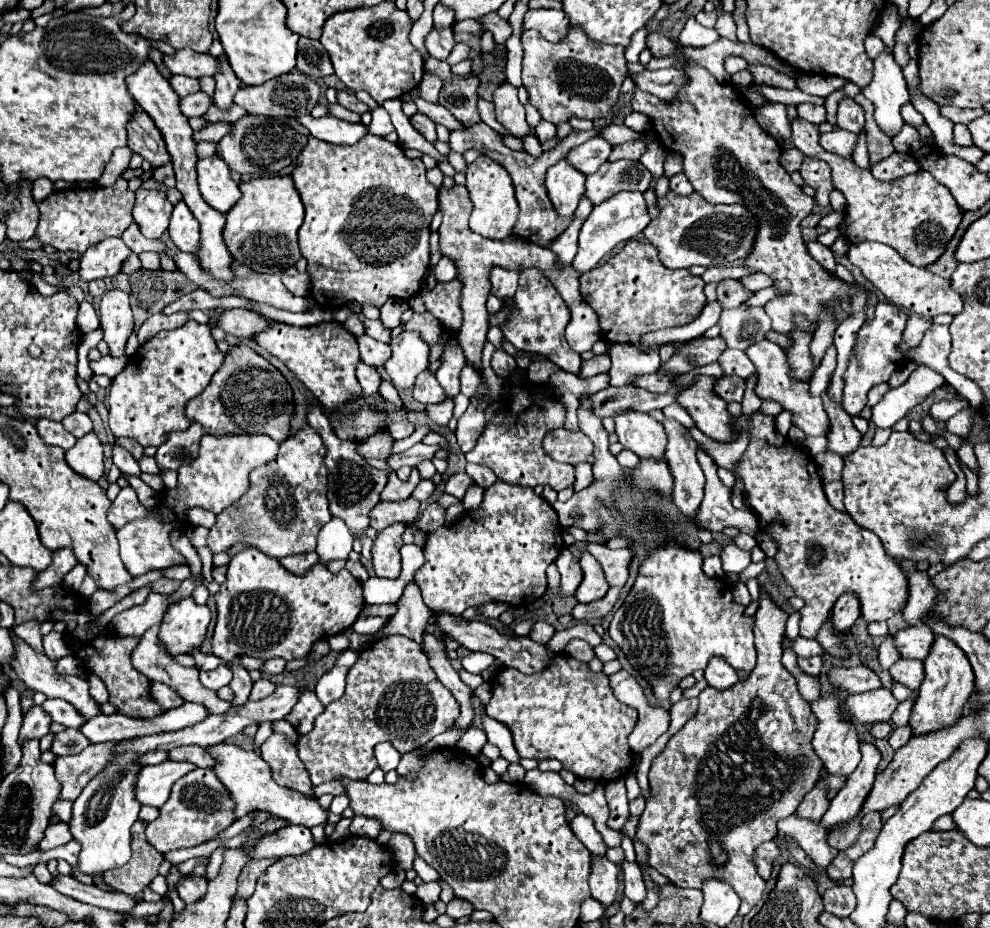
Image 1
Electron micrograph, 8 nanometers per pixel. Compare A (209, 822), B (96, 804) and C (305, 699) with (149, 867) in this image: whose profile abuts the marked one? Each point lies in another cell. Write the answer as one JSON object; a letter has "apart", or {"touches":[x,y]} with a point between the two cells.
{"A":{"touches":[150,843]},"B":{"touches":[130,847]},"C":"apart"}

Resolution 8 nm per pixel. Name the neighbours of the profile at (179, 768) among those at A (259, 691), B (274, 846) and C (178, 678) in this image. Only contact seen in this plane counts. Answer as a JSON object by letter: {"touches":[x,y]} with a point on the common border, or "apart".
{"A":"apart","B":"apart","C":"apart"}

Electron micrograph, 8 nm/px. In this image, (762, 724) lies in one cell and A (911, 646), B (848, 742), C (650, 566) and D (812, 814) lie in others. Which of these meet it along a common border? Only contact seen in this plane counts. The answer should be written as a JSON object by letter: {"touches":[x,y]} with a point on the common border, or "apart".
{"A":"apart","B":{"touches":[813,737]},"C":{"touches":[754,645]},"D":{"touches":[804,796]}}

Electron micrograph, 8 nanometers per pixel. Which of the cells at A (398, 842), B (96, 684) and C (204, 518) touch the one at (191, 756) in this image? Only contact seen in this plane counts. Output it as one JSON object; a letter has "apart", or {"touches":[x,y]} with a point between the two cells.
{"A":"apart","B":"apart","C":"apart"}

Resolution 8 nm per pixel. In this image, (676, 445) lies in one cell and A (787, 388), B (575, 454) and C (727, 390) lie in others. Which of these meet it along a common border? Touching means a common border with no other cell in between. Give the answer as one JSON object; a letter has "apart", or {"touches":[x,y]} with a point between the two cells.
{"A":"apart","B":"apart","C":"apart"}

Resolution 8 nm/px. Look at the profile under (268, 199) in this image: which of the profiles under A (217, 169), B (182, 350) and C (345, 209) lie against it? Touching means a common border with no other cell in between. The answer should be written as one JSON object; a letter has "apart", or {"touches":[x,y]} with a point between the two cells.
{"A":{"touches":[237,201]},"B":"apart","C":{"touches":[303,212]}}

